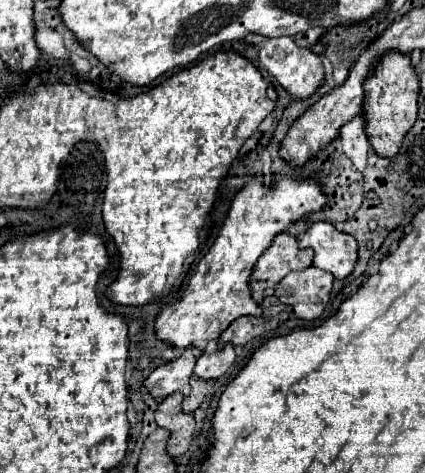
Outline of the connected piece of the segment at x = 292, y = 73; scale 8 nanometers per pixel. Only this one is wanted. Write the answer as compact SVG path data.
M279 37L279 39L263 39L261 43L261 51L259 51L259 59L261 59L261 65L265 71L269 71L281 85L283 89L299 99L299 101L305 101L309 99L321 85L323 85L323 63L321 63L321 57L315 55L313 51L309 49L303 49L303 47L297 47L293 43L291 37Z

